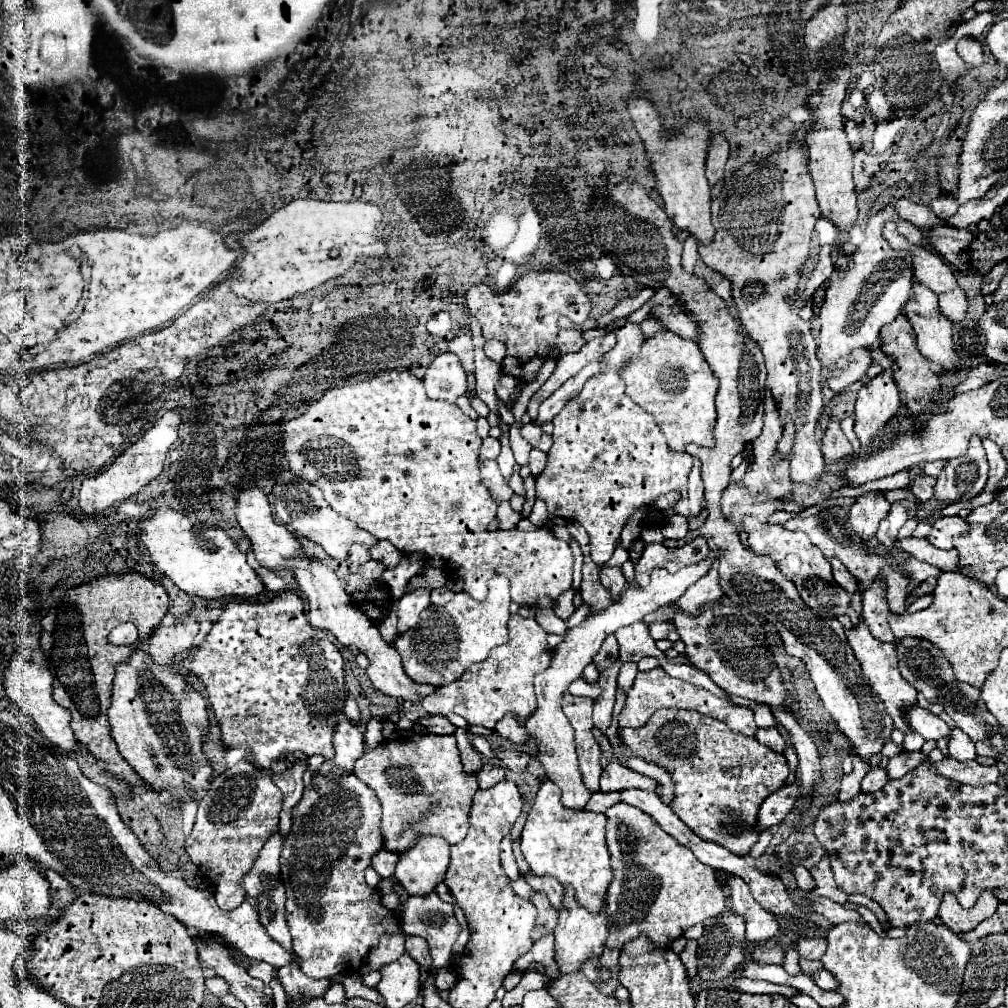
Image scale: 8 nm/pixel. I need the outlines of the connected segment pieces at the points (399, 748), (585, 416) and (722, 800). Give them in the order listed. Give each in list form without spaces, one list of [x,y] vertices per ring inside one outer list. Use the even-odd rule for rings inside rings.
[[[394,730],[388,738],[394,740],[384,740],[374,750],[366,750],[354,766],[354,774],[376,792],[382,804],[382,832],[386,836],[404,836],[398,832],[422,836],[424,832],[424,836],[458,836],[462,840],[468,832],[470,804],[478,790],[478,778],[462,770],[456,738],[414,730]],[[416,820],[424,820],[420,830],[414,828]]]
[[[620,318],[620,320],[614,320],[614,334],[618,342],[608,354],[604,354],[608,362],[606,370],[590,378],[584,384],[582,392],[576,398],[572,398],[564,406],[564,410],[552,420],[554,422],[554,432],[552,432],[554,444],[552,444],[552,450],[548,452],[548,464],[544,472],[536,478],[536,496],[548,504],[548,512],[562,516],[566,520],[574,520],[586,528],[590,536],[592,560],[598,566],[602,566],[604,562],[612,558],[620,532],[636,508],[644,508],[646,520],[650,520],[646,524],[660,526],[664,522],[664,516],[654,508],[654,500],[668,490],[678,490],[686,486],[688,472],[694,460],[686,452],[674,452],[668,448],[654,418],[626,396],[624,392],[626,386],[622,378],[618,378],[618,368],[622,368],[642,348],[646,340],[644,332],[640,330],[638,324]]]
[[[660,708],[652,714],[646,726],[620,728],[620,734],[622,742],[626,742],[626,746],[630,746],[630,750],[634,750],[640,758],[662,766],[670,776],[674,776],[676,798],[672,810],[696,836],[724,846],[738,856],[744,856],[758,842],[756,814],[760,810],[760,804],[772,792],[780,790],[788,776],[788,764],[784,754],[774,752],[772,748],[760,744],[756,738],[730,730],[720,720],[680,708]]]

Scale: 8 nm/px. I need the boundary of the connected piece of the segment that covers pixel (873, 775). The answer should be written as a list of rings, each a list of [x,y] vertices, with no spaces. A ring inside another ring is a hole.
[[[876,766],[876,768],[872,768],[864,776],[864,780],[862,780],[862,792],[864,794],[872,794],[876,790],[882,790],[888,782],[890,782],[890,776],[888,776],[886,768],[884,766]]]

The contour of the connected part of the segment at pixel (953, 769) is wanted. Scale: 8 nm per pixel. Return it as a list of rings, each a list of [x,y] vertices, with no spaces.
[[[944,758],[940,764],[932,764],[938,774],[954,778],[962,784],[974,784],[984,786],[998,780],[998,768],[996,766],[980,766],[976,760],[970,762],[952,762],[950,758]]]

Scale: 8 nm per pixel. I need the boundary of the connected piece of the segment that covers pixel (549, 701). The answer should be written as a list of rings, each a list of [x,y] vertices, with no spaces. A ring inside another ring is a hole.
[[[655,568],[651,574],[650,584],[646,588],[628,588],[620,596],[620,600],[610,604],[606,610],[600,610],[598,614],[586,618],[578,626],[568,628],[564,632],[562,642],[554,648],[548,670],[540,672],[534,678],[534,688],[536,688],[536,696],[538,696],[538,710],[534,716],[528,718],[526,730],[530,730],[530,734],[538,746],[538,760],[540,760],[542,768],[546,770],[548,780],[558,784],[558,788],[562,790],[562,806],[564,808],[586,810],[586,802],[592,796],[582,780],[582,772],[578,766],[578,756],[576,756],[576,746],[574,746],[574,728],[570,726],[568,718],[562,714],[562,708],[560,708],[560,700],[562,700],[564,690],[592,662],[592,656],[600,650],[600,644],[608,634],[614,634],[618,628],[630,626],[630,624],[642,620],[646,614],[658,610],[660,606],[676,602],[686,592],[686,588],[688,586],[686,586],[684,578],[680,576],[680,570],[670,576],[664,568]]]

